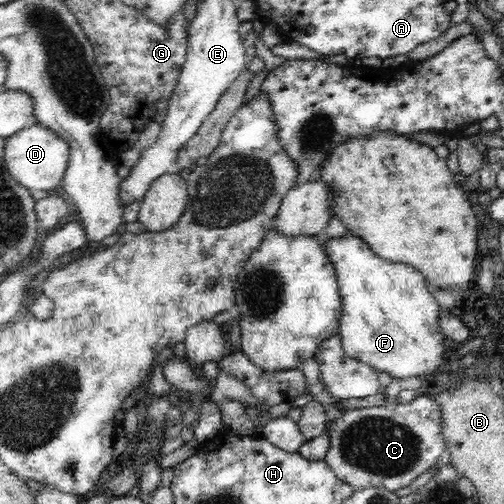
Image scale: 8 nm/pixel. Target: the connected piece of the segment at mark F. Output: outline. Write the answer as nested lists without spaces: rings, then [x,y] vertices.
[[[349,234],[322,237],[322,250],[336,271],[342,298],[338,334],[346,357],[388,373],[392,379],[420,377],[426,382],[447,371],[451,363],[439,324],[441,309],[421,272],[413,265],[376,256],[365,240]]]

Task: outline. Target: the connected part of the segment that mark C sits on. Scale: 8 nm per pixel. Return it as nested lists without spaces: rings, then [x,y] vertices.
[[[417,395],[409,403],[393,406],[346,409],[340,418],[327,422],[330,448],[323,461],[354,491],[370,487],[396,491],[436,465],[446,447],[440,422],[442,411],[430,395]]]

